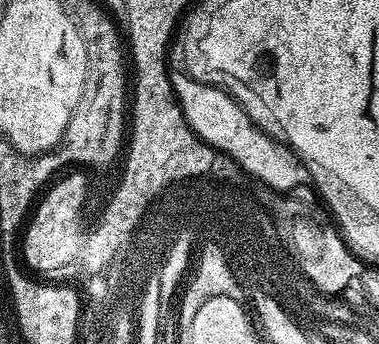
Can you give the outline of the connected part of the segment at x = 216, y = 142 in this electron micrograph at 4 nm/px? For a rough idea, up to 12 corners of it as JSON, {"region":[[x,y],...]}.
{"region":[[185,73],[173,94],[196,137],[278,194],[309,185],[300,153],[234,97]]}

